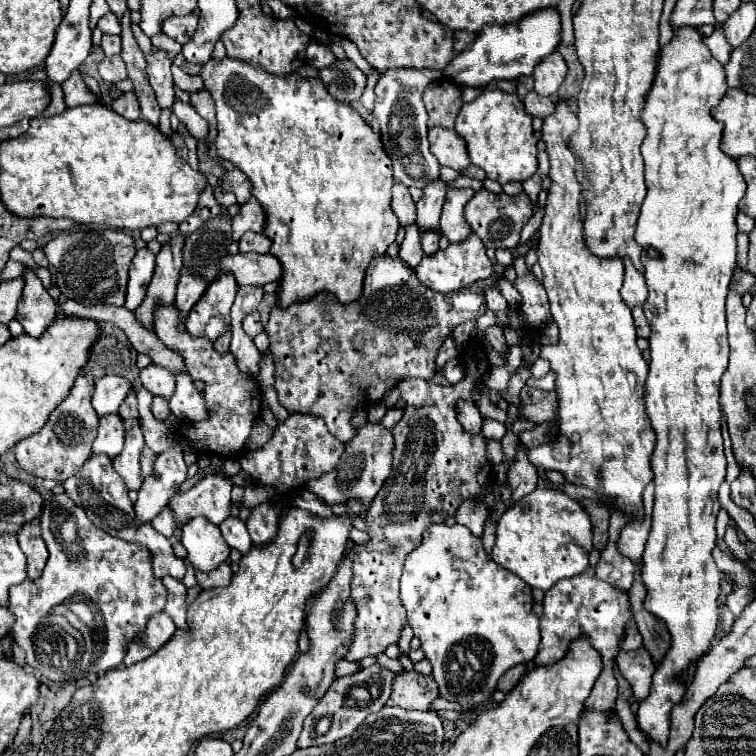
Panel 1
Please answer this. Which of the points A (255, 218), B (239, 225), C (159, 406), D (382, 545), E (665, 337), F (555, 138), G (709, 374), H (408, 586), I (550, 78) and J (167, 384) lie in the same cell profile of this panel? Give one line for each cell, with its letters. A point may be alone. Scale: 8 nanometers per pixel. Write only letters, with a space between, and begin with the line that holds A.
A B
C
D
E G
F
H
I
J

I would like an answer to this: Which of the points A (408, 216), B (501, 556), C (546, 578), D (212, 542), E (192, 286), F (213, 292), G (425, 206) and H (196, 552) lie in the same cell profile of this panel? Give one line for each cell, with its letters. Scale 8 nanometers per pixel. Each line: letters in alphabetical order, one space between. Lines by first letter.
A
B C
D H
E
F
G

